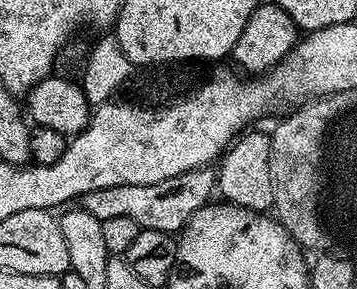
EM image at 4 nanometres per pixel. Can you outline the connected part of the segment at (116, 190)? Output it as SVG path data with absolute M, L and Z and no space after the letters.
M205 166L166 178L166 182L154 182L150 186L106 186L102 190L90 190L82 197L82 207L86 214L94 214L94 218L100 221L125 216L134 218L140 229L176 234L200 207L213 199L215 188L216 172Z

